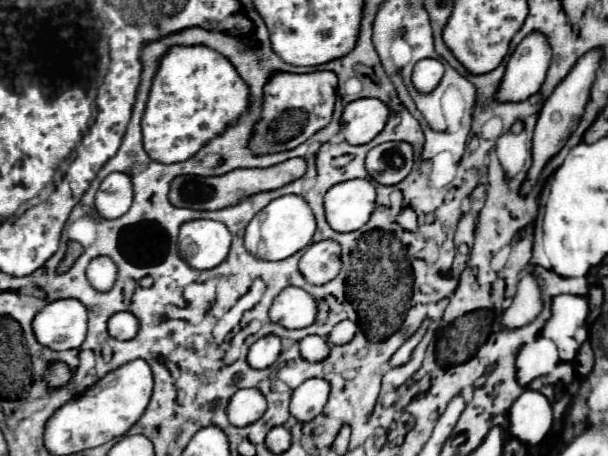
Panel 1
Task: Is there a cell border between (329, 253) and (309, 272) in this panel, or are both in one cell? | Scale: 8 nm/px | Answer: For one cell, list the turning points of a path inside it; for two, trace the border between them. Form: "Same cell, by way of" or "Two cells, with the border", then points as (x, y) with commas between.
Same cell, by way of (322, 257)

